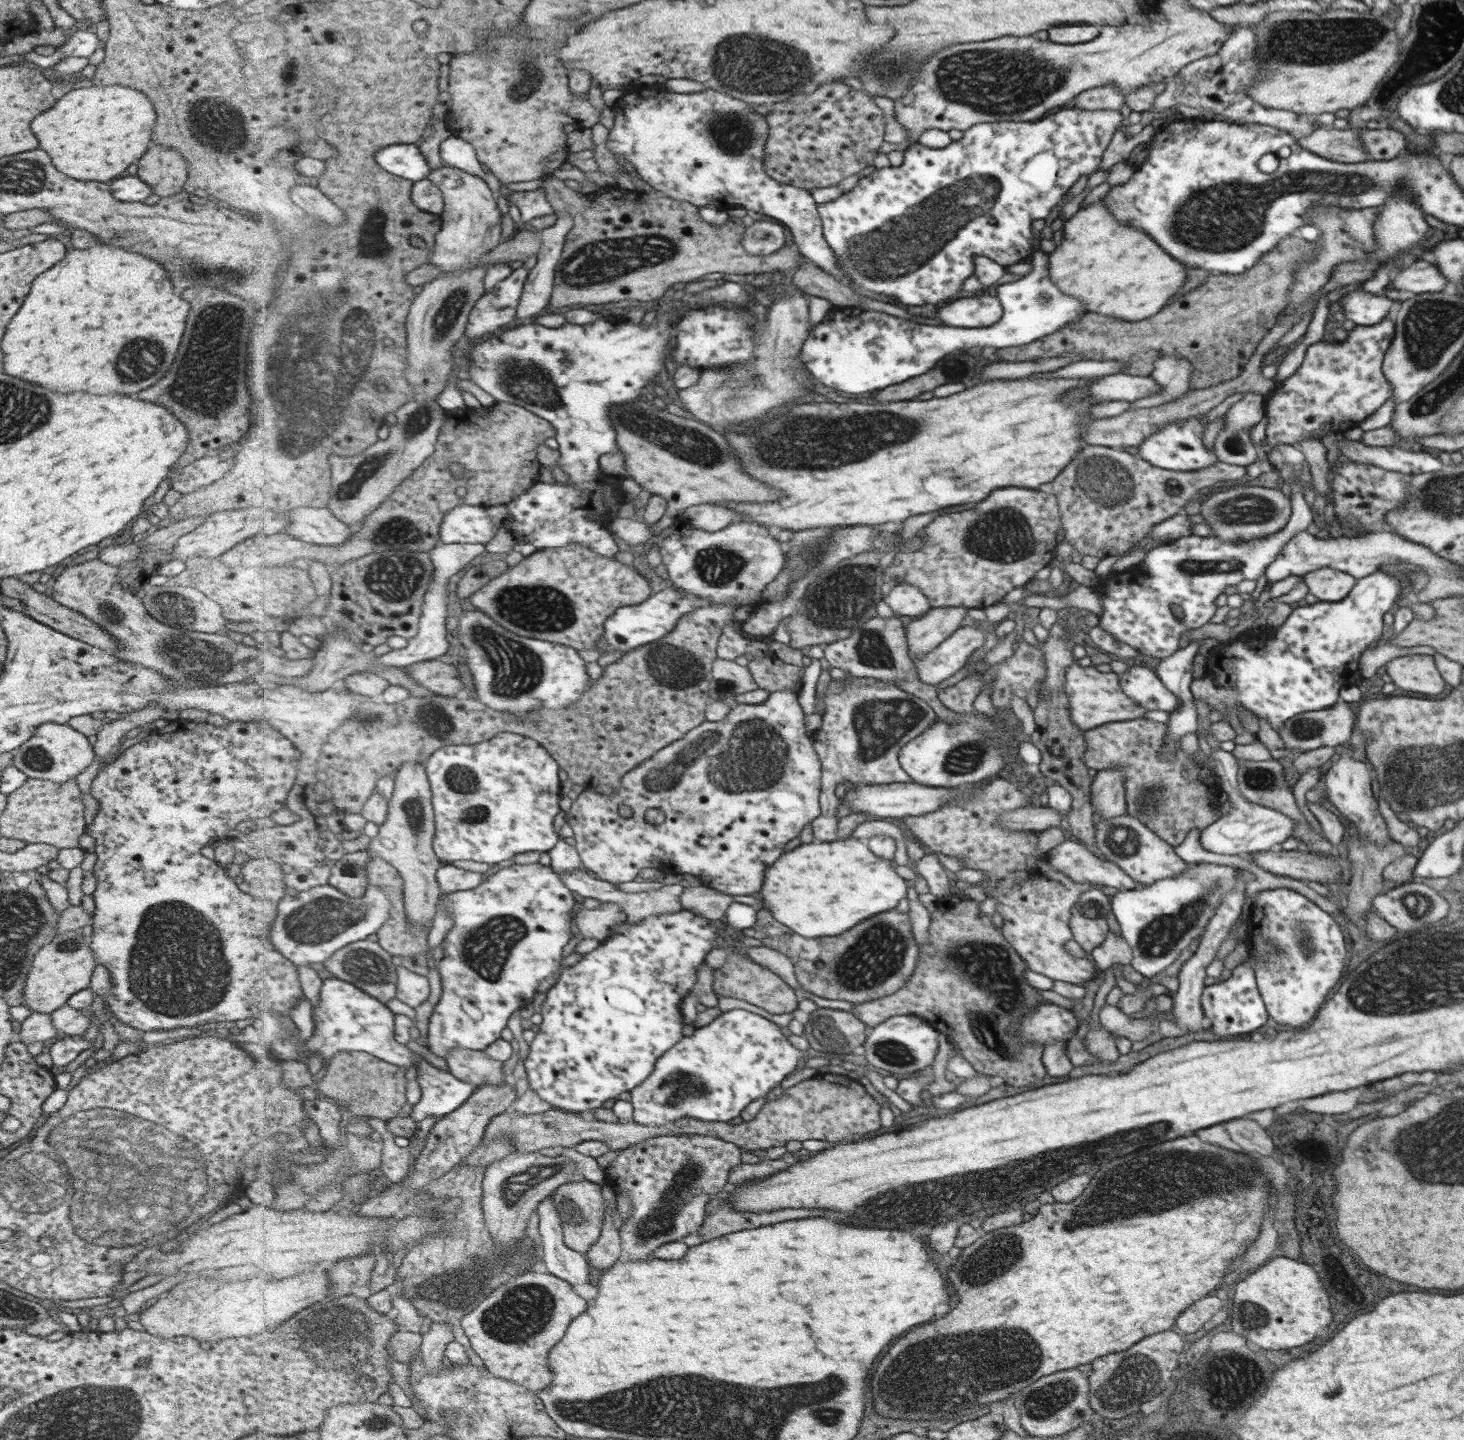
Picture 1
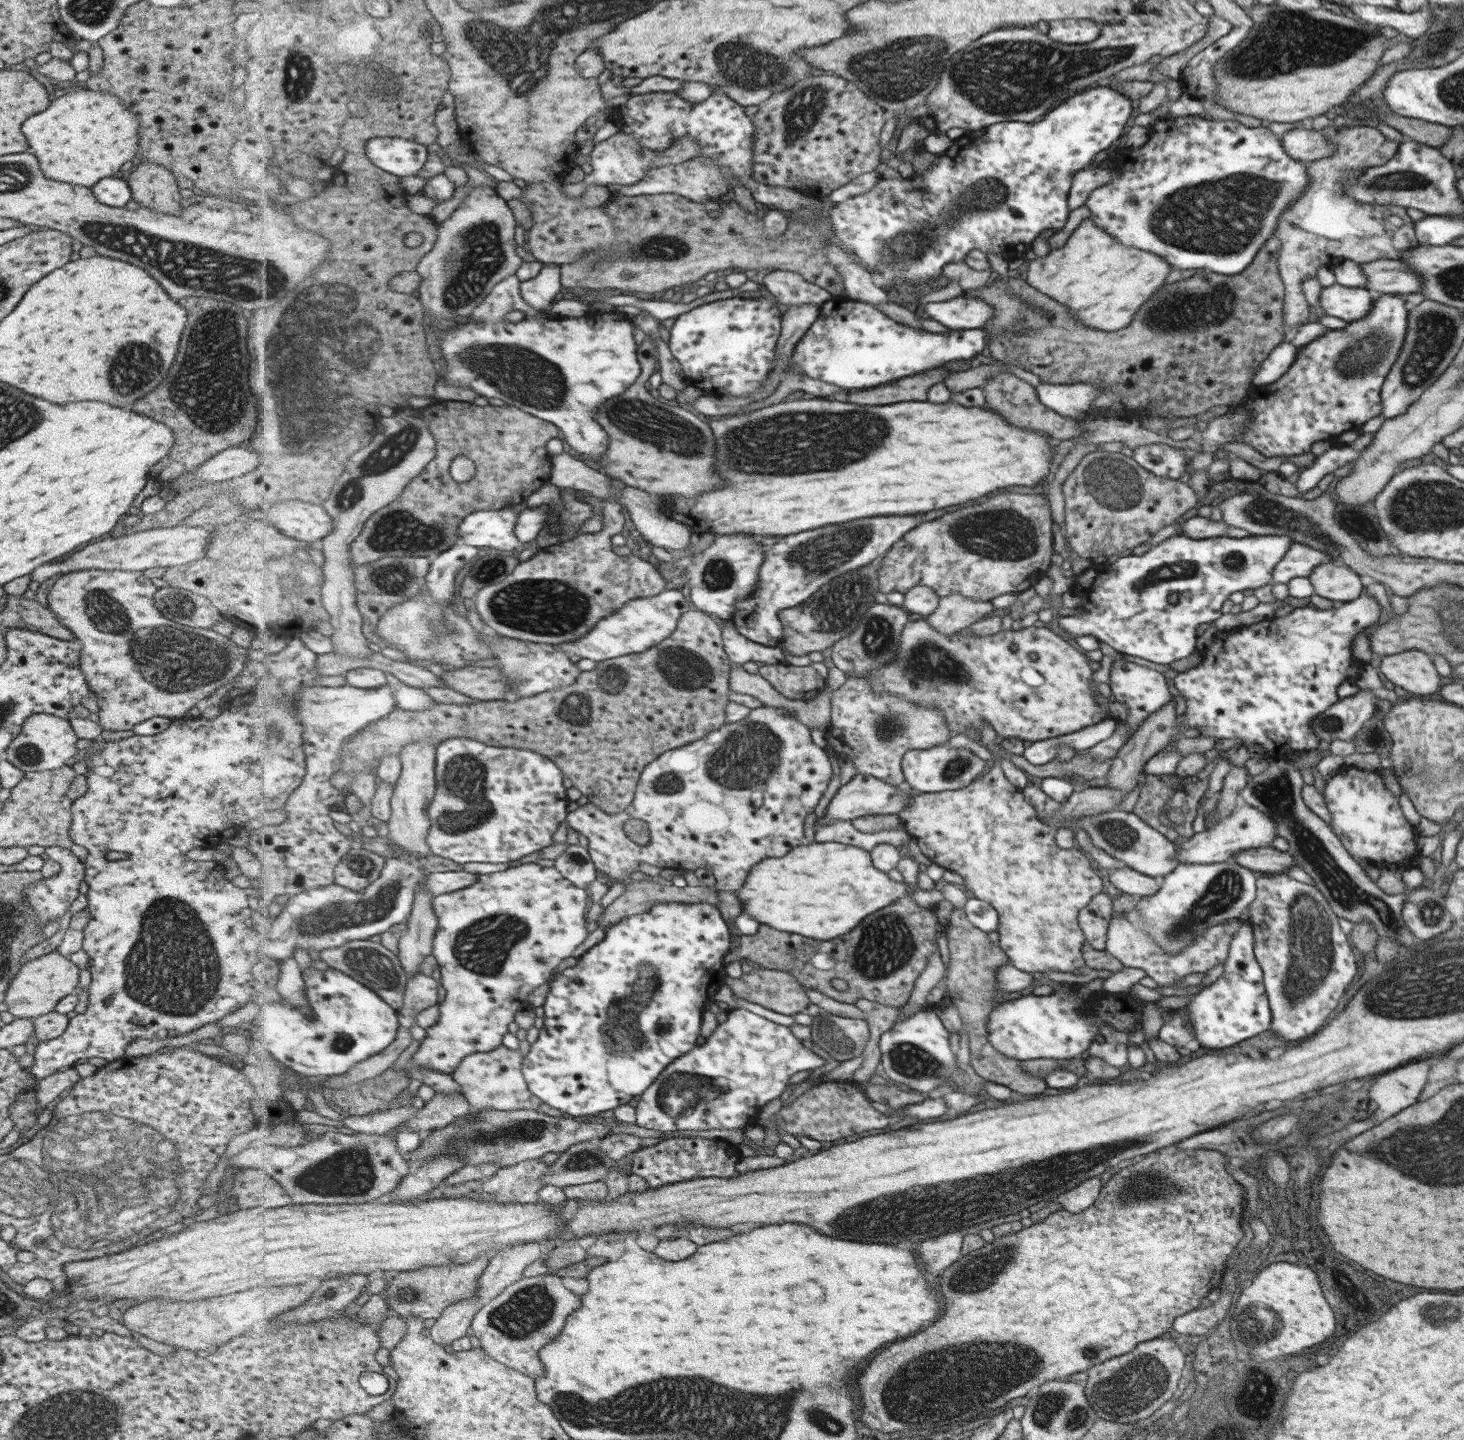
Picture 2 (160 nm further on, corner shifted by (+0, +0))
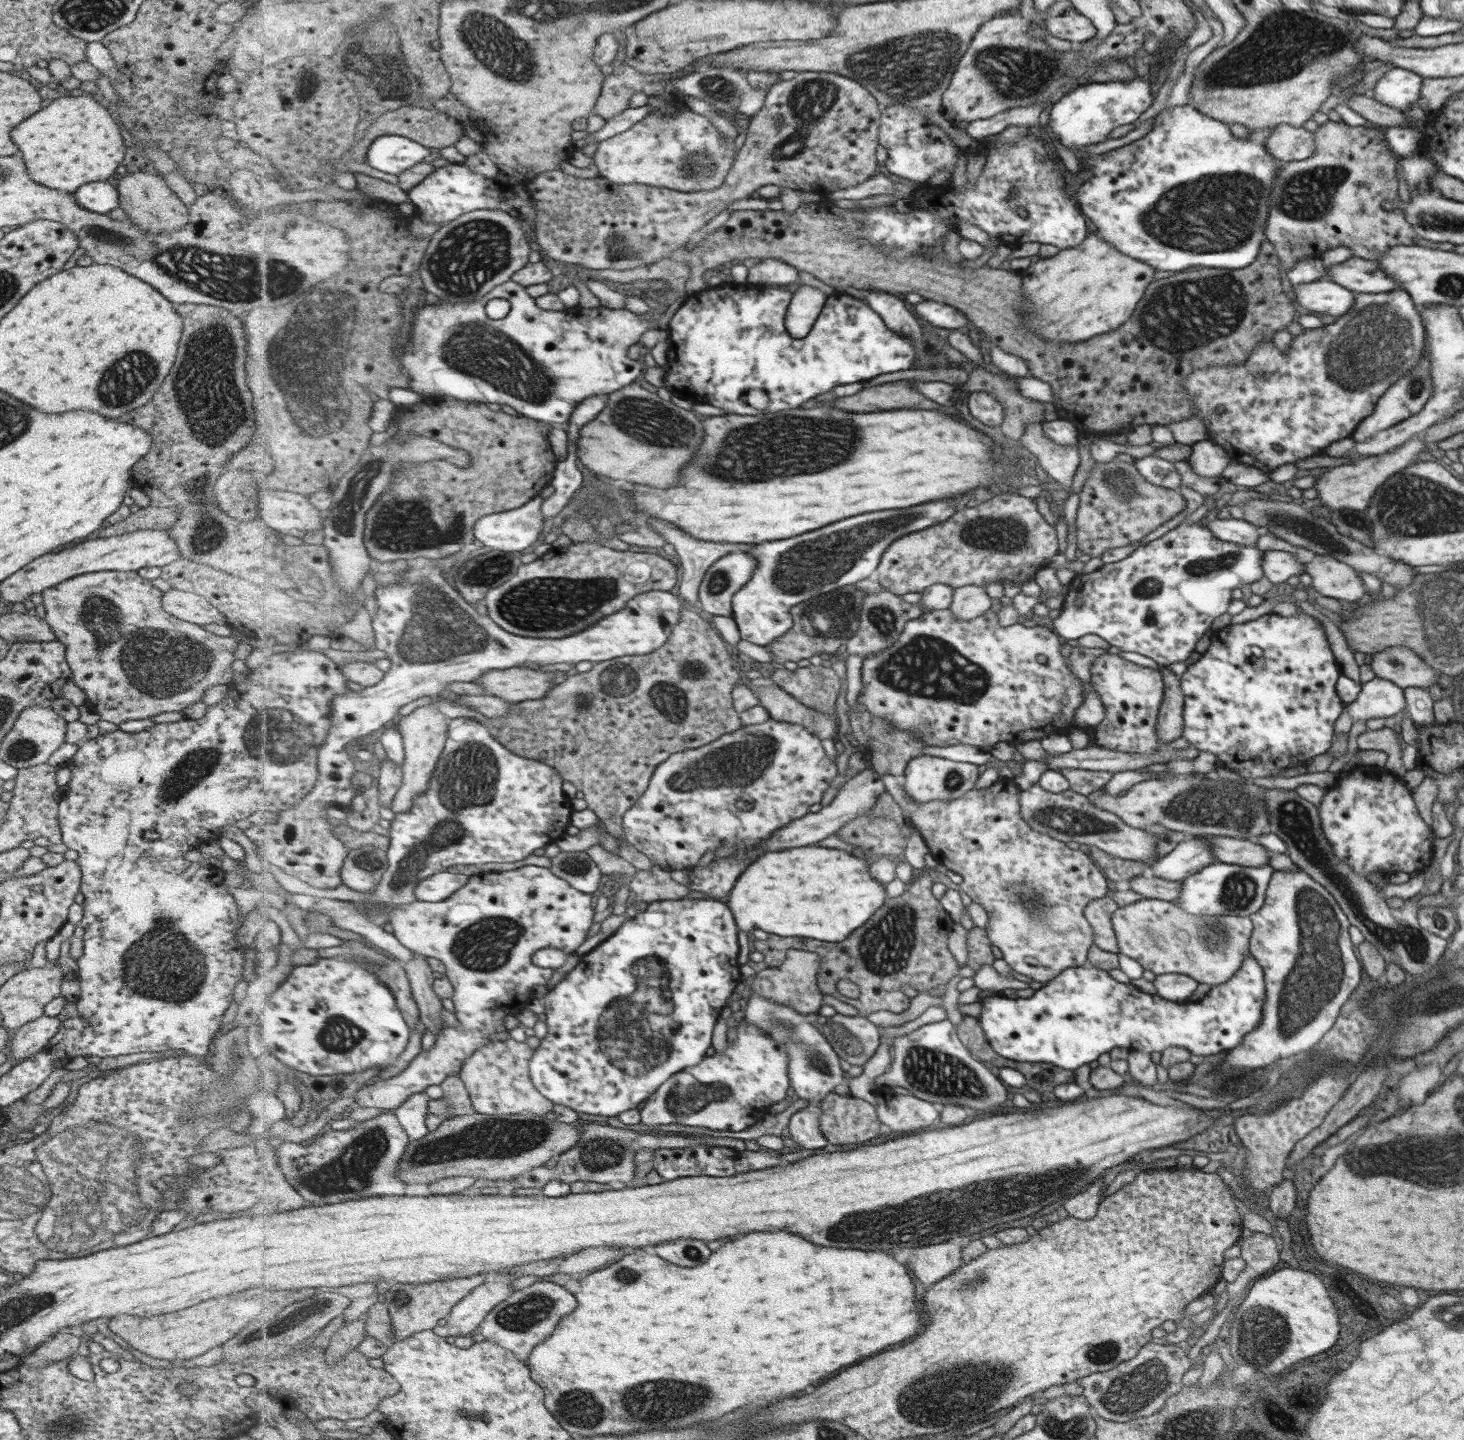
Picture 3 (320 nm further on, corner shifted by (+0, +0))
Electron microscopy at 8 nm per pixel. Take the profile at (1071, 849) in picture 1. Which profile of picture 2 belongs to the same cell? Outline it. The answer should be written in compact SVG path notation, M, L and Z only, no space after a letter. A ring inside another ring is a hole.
M1116 865L1109 871L1110 882L1129 895L1152 896L1160 890L1161 880L1157 877L1149 877L1133 868Z

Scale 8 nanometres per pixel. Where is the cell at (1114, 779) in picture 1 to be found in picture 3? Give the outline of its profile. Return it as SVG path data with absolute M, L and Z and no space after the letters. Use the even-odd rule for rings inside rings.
M1161 666L1166 682L1166 695L1156 723L1157 735L1162 744L1168 744L1183 736L1183 707L1185 706L1181 680L1166 666Z

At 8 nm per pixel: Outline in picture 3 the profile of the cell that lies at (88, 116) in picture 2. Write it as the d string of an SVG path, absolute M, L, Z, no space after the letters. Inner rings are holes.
M88 96L58 98L12 130L30 178L48 188L75 193L79 186L110 178L124 158L121 130L106 106Z

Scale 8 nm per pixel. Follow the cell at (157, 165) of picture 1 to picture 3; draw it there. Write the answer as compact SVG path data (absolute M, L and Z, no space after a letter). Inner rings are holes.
M143 171L127 173L120 180L117 191L120 199L119 208L128 214L136 227L148 234L174 232L184 228L189 223L188 208L180 198L166 185L162 176L152 175Z

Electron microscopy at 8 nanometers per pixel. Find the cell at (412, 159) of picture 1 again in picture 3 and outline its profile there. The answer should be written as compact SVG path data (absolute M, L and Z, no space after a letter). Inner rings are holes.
M404 136L377 138L369 150L368 163L378 170L399 175L417 164L428 162L436 152Z

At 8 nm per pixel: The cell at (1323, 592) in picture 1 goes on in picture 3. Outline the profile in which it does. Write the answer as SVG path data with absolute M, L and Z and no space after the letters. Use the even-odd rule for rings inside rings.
M1313 554L1307 556L1305 566L1305 572L1312 578L1312 587L1318 592L1319 596L1348 602L1354 602L1362 598L1364 584L1362 584L1362 580L1358 578L1358 574L1354 572L1354 568L1351 565L1335 560L1332 556Z

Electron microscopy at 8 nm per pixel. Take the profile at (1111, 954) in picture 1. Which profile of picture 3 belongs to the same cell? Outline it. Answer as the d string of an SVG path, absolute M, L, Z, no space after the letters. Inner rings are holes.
M1142 899L1119 907L1113 915L1112 924L1119 941L1118 954L1125 954L1154 974L1185 974L1196 982L1218 986L1224 984L1241 970L1245 956L1249 954L1254 924L1249 916L1194 915L1186 912L1173 901Z

